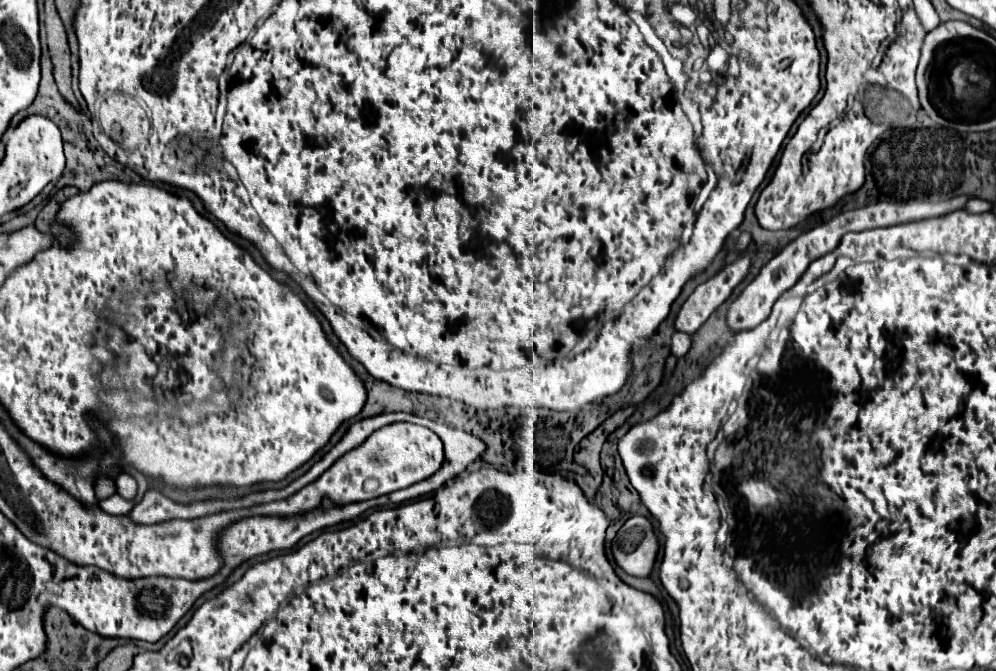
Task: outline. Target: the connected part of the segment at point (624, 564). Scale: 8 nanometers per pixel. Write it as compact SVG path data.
M632 516L612 540L616 564L630 576L646 578L654 566L658 538L644 516Z

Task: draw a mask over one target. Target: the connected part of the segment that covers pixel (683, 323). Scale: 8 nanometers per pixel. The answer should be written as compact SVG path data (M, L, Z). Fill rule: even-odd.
M744 254L732 264L728 264L724 270L720 270L716 276L696 286L696 290L688 296L688 300L678 312L676 330L694 334L708 320L708 316L732 294L732 290L746 278L750 264L750 256Z

